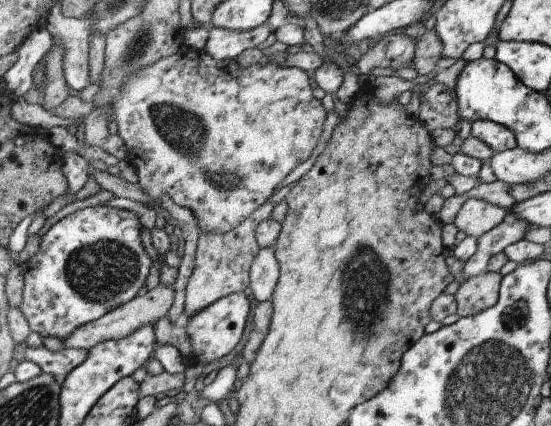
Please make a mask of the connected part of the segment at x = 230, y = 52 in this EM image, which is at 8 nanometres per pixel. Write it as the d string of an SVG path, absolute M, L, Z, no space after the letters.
M265 23L242 31L210 26L203 50L218 61L232 59L244 49L252 49L258 43L263 43L270 32L272 30L268 29Z

